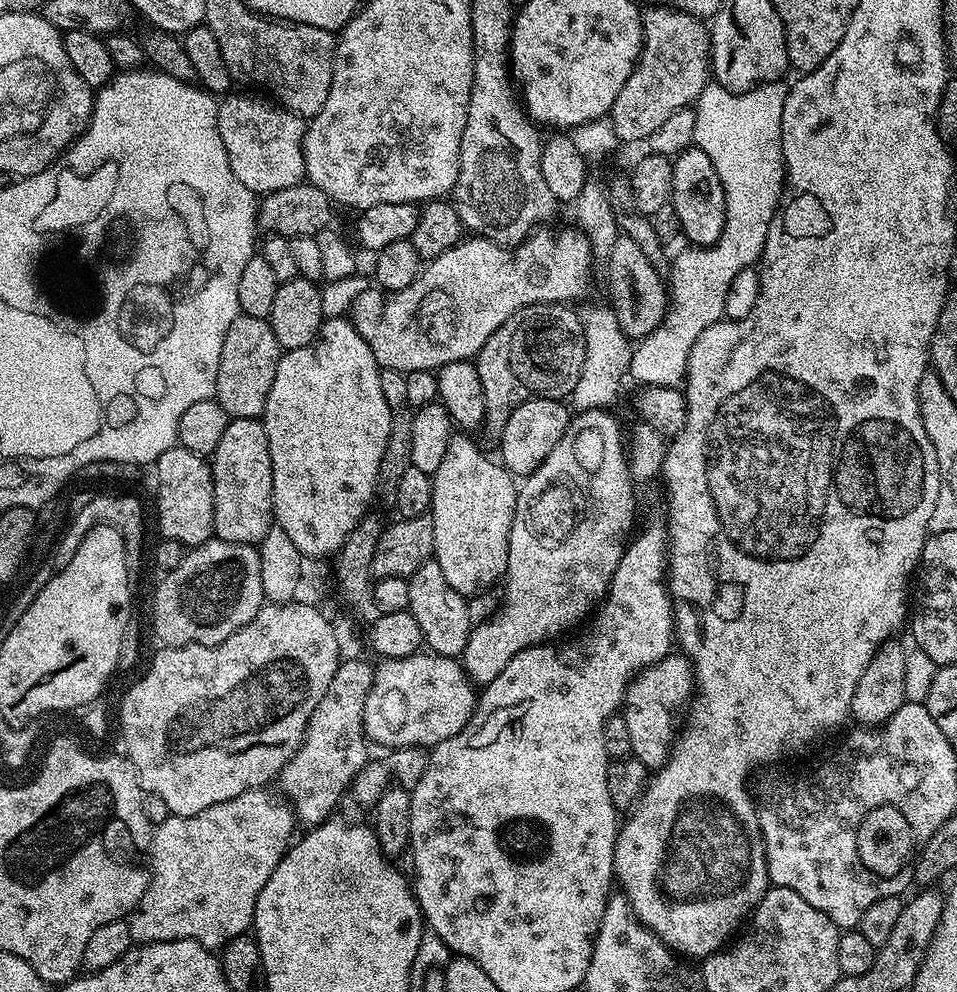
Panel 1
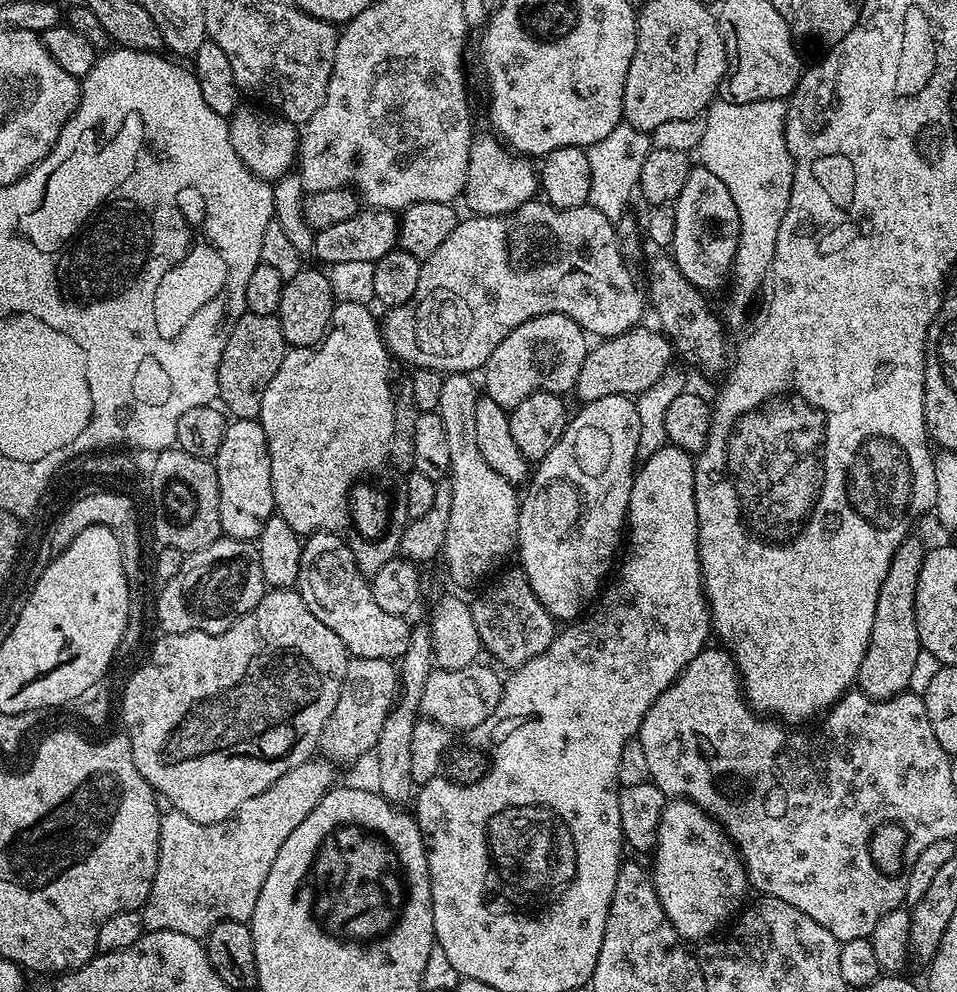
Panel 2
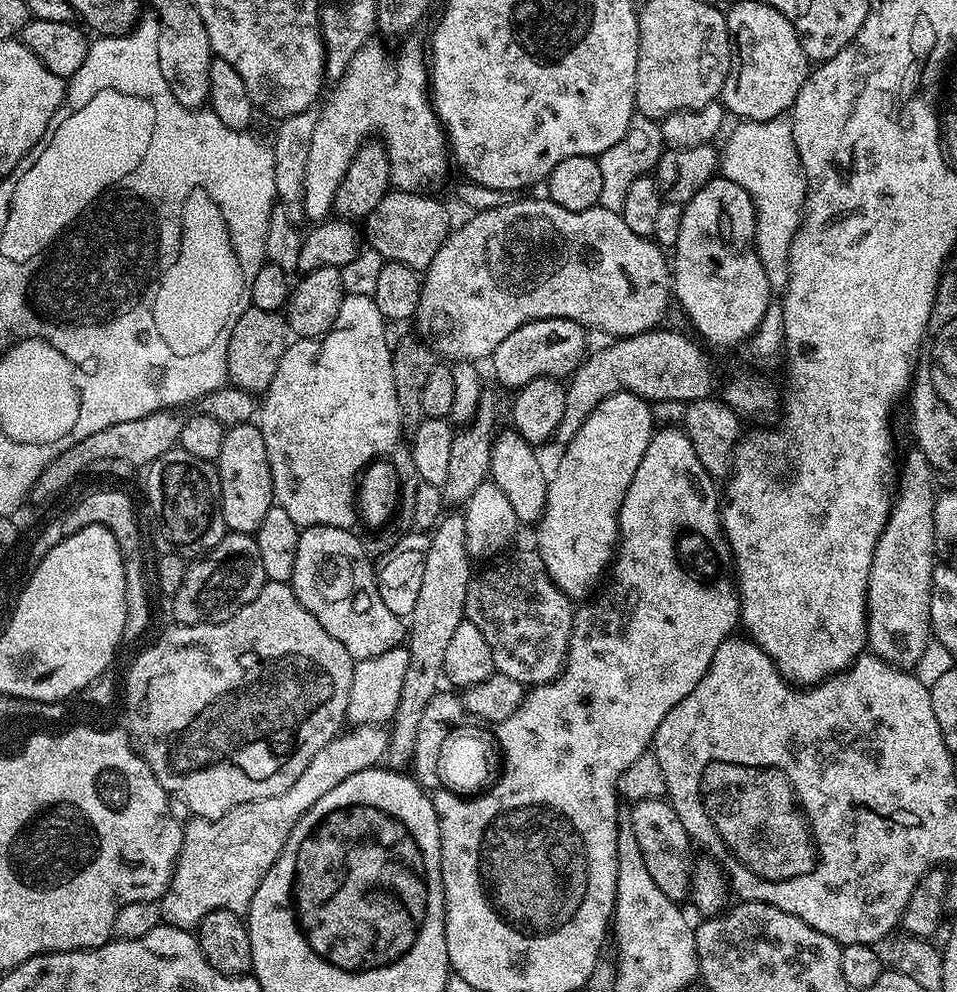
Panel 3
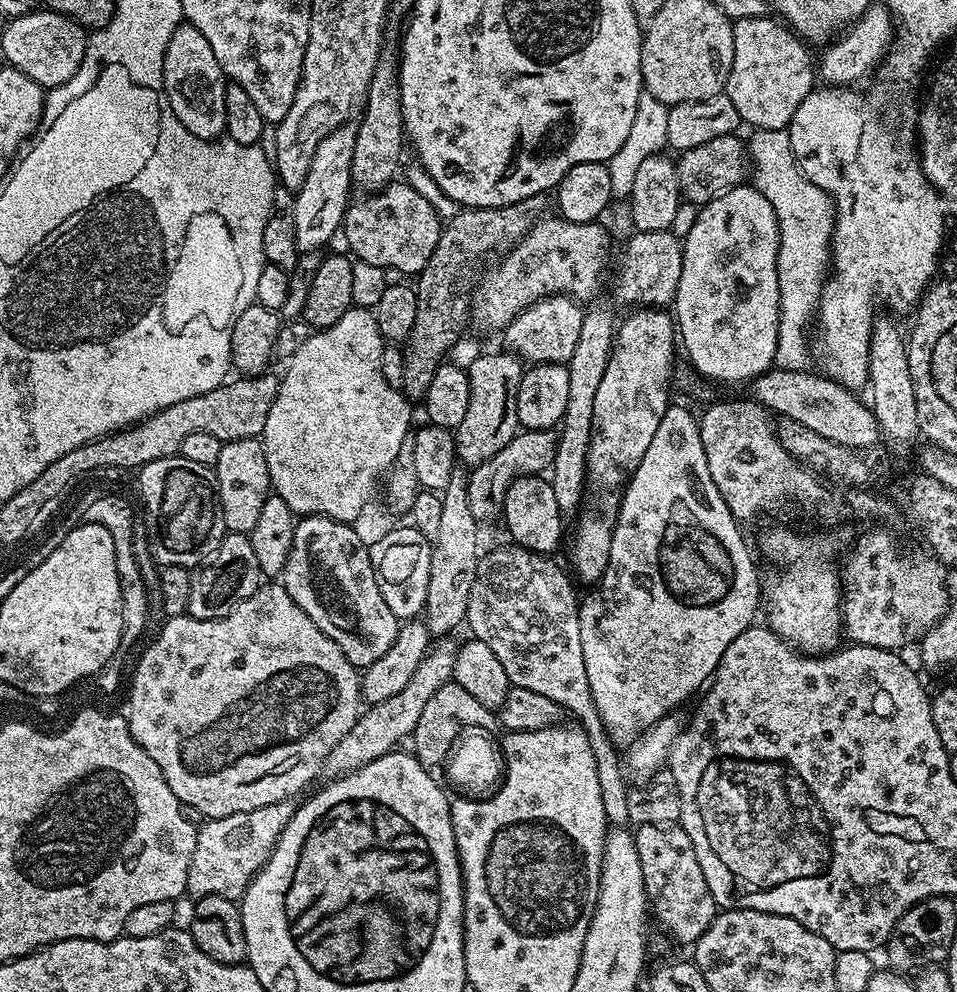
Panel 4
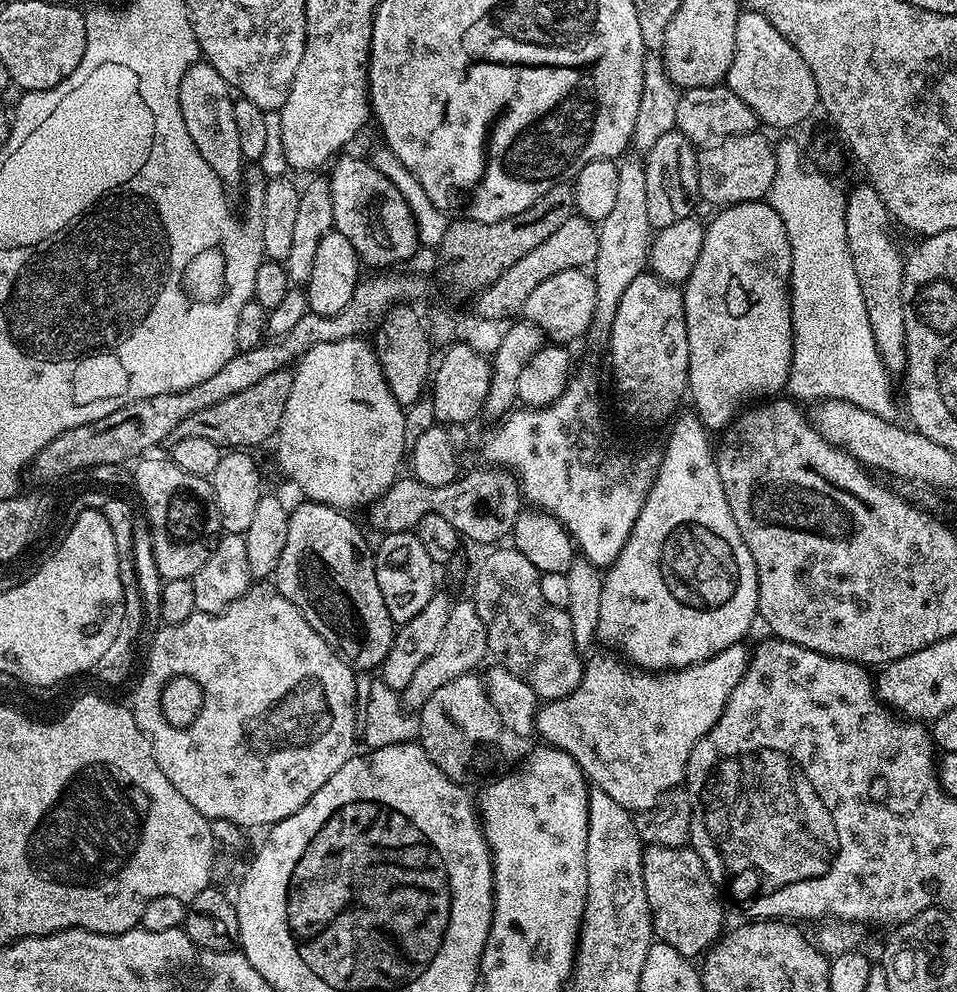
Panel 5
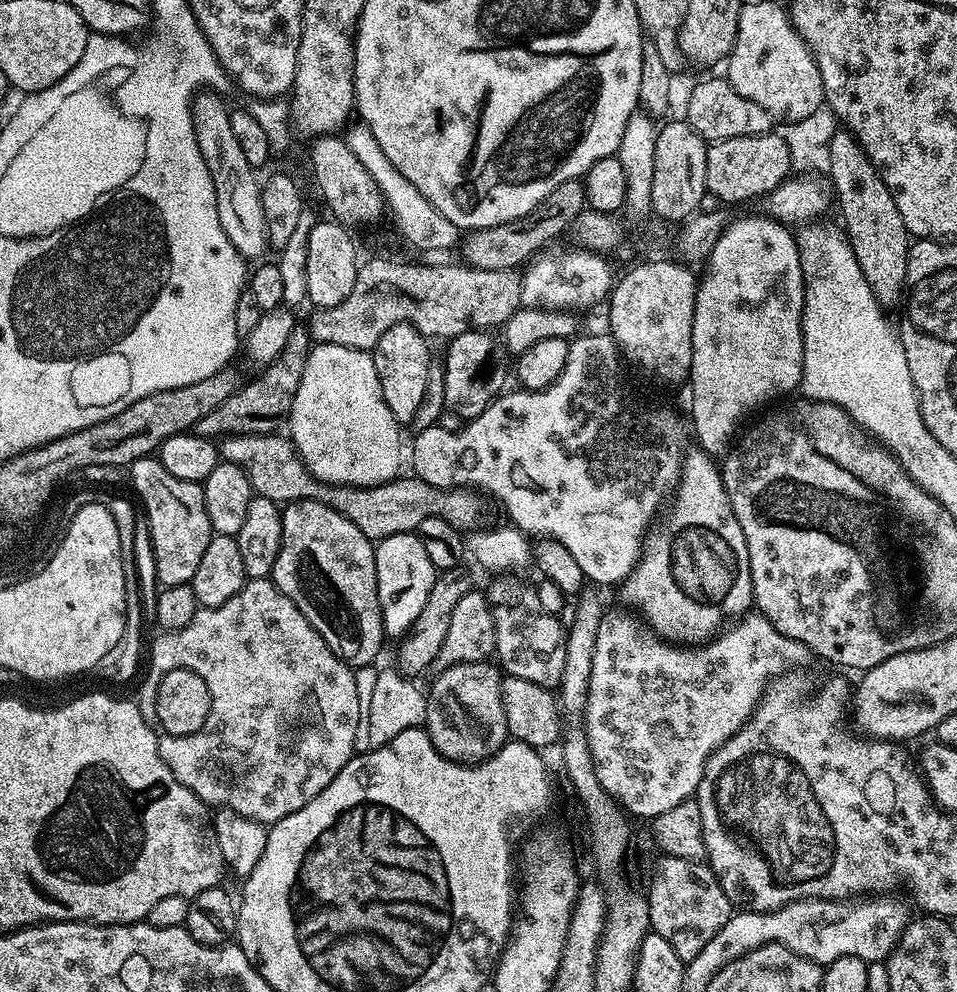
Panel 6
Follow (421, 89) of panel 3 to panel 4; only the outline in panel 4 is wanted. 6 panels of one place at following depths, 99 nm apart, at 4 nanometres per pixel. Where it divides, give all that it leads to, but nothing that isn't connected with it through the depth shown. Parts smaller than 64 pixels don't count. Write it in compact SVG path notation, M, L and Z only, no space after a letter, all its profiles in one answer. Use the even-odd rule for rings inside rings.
M352 126L336 128L314 150L314 158L310 162L310 170L306 174L306 182L295 189L292 209L294 210L294 234L298 238L301 253L323 249L323 244L332 235L341 231L344 223L344 187L349 187L352 179L352 139L356 137L356 129Z

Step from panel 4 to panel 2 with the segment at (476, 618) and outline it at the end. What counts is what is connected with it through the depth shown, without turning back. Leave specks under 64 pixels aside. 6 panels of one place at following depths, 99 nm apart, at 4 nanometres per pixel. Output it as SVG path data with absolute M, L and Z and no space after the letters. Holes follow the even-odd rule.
M513 570L494 581L470 604L474 626L478 629L481 647L490 652L508 670L520 668L550 646L556 633L556 621L538 601L524 574Z

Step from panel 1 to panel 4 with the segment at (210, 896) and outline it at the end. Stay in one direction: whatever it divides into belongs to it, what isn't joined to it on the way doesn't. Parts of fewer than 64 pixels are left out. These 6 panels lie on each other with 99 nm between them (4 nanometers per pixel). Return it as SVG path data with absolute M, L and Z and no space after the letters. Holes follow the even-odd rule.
M444 638L440 644L433 647L418 662L418 670L414 670L414 678L406 686L406 690L398 690L394 698L386 698L386 702L378 702L371 705L367 710L361 711L357 716L350 734L330 750L330 754L324 760L322 769L323 775L328 778L339 778L350 775L354 770L382 758L387 752L393 751L397 747L399 740L407 741L418 726L418 718L422 718L422 709L426 702L434 698L434 694L442 686L453 683L452 671L456 661L457 641L452 638ZM292 800L274 802L254 810L230 814L217 820L205 819L196 830L194 858L190 858L187 895L192 898L221 896L239 901L250 882L264 869L282 830L297 810Z

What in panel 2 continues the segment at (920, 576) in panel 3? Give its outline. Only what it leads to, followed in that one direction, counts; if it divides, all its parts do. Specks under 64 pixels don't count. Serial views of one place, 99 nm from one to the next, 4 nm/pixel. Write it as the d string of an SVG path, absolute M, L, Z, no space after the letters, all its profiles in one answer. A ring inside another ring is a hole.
M915 538L901 542L882 582L882 590L878 590L874 630L870 630L870 642L856 675L859 691L865 692L872 700L889 700L908 691L910 673L914 671L918 654L922 650L916 621L916 587L925 551L925 545L920 545Z

